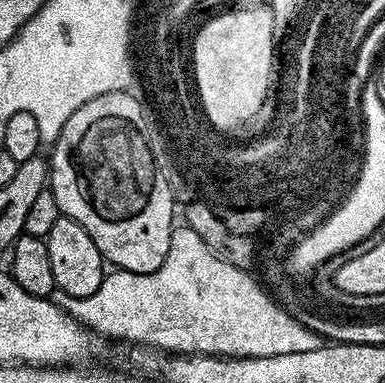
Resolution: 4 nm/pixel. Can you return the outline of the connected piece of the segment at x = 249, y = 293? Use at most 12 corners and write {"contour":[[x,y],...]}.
{"contour":[[186,226],[153,272],[112,270],[85,328],[169,354],[321,347]]}

